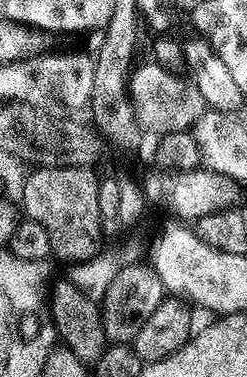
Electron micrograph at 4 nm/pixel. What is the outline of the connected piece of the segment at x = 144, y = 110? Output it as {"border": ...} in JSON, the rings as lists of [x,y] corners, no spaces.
{"border":[[[148,61],[142,67],[134,66],[131,71],[131,82],[128,84],[128,92],[132,98],[134,113],[140,123],[141,130],[153,137],[160,137],[171,133],[172,131],[189,131],[196,123],[200,115],[205,114],[207,106],[203,96],[197,91],[197,88],[187,78],[180,79],[182,76],[175,71],[168,71],[156,61]]]}

